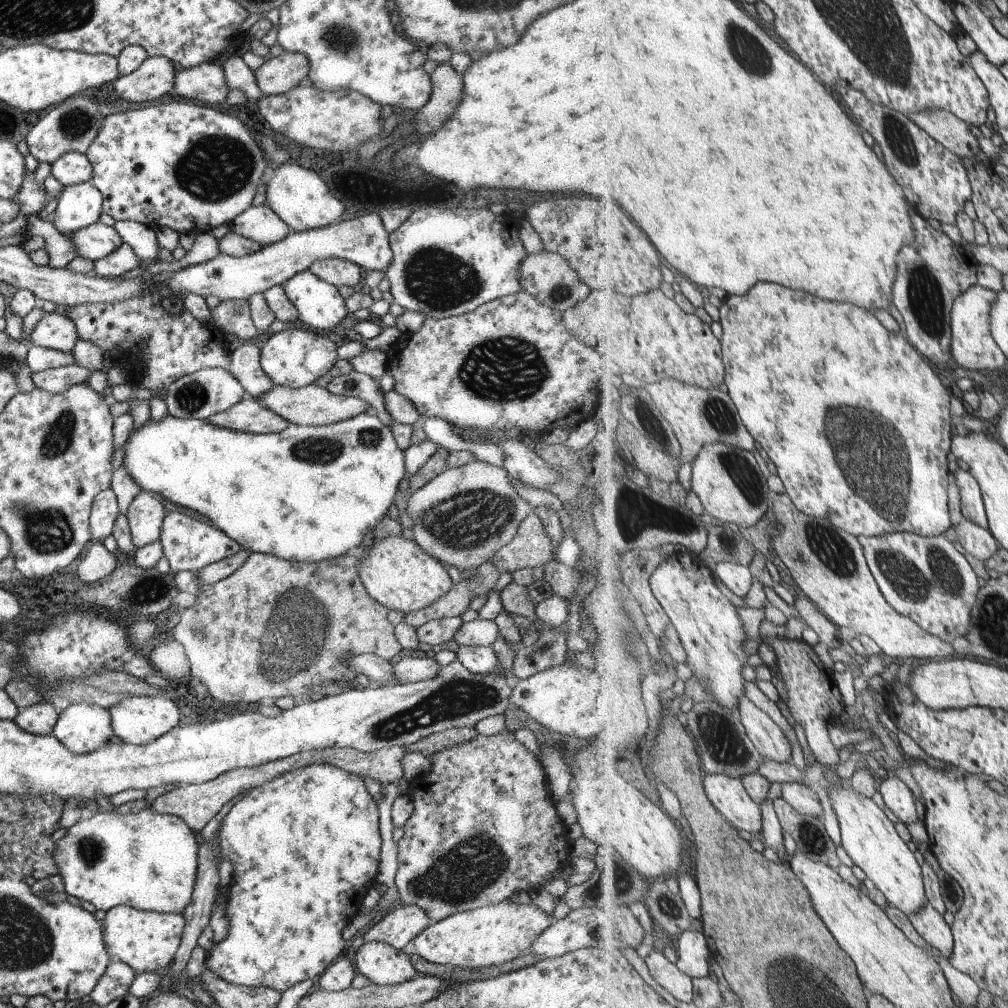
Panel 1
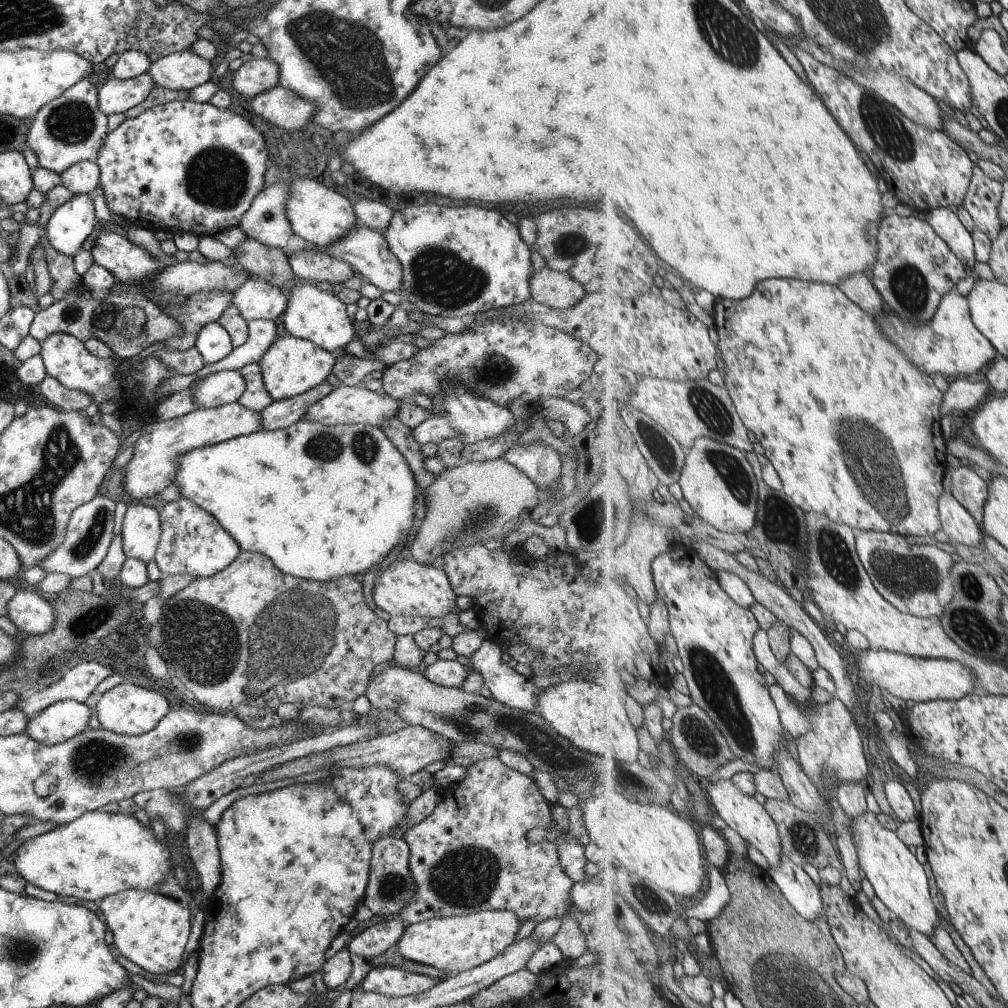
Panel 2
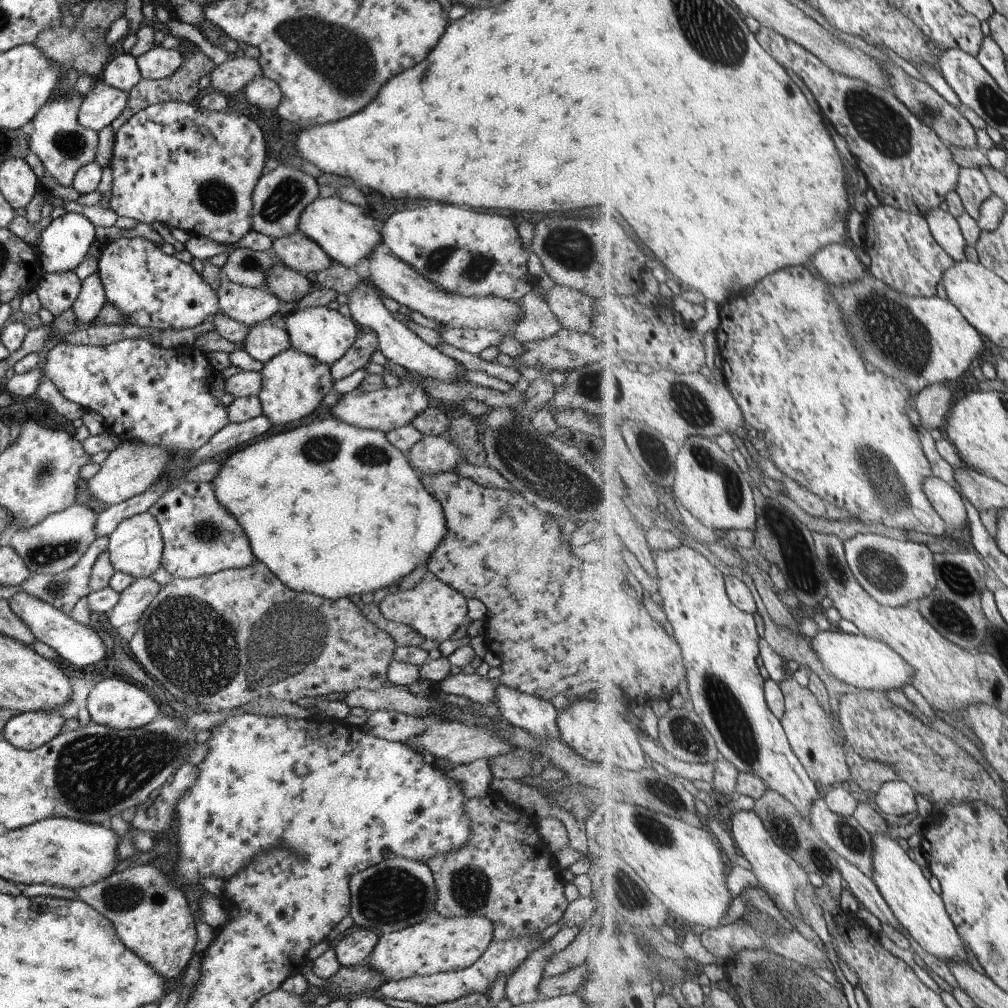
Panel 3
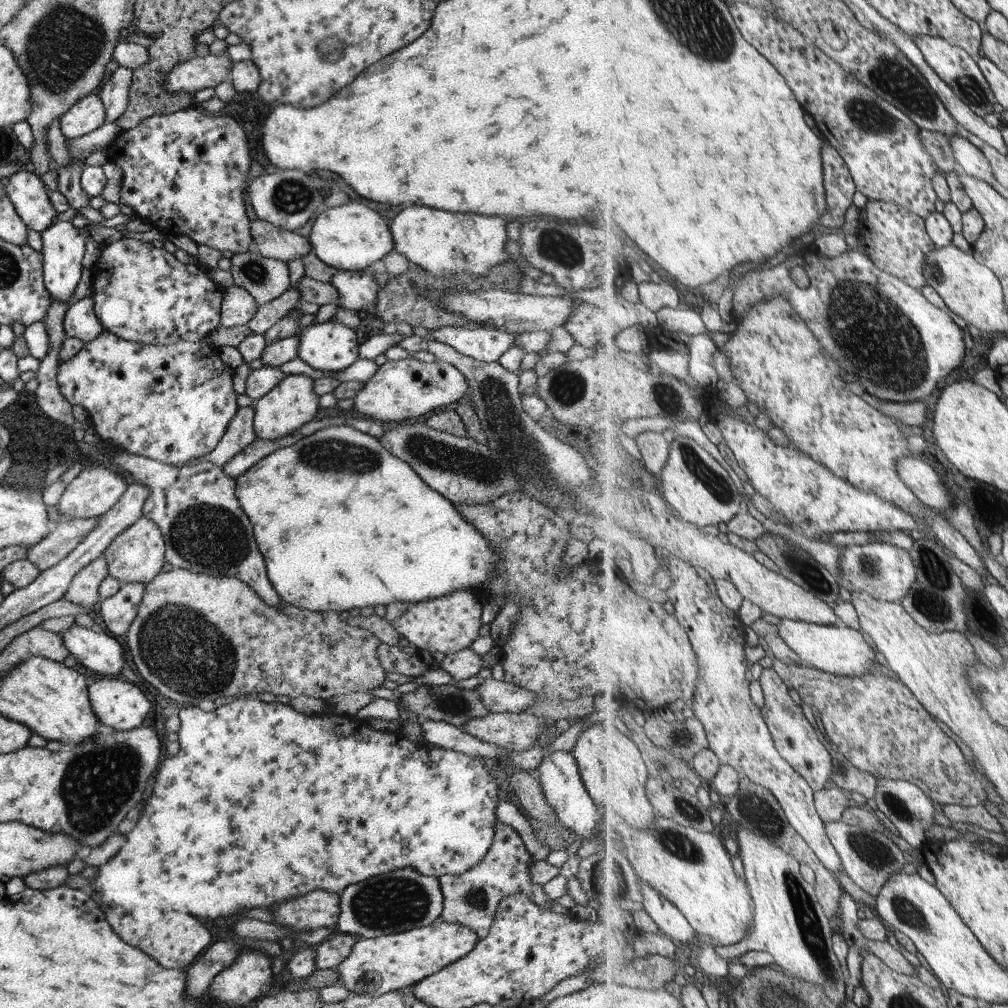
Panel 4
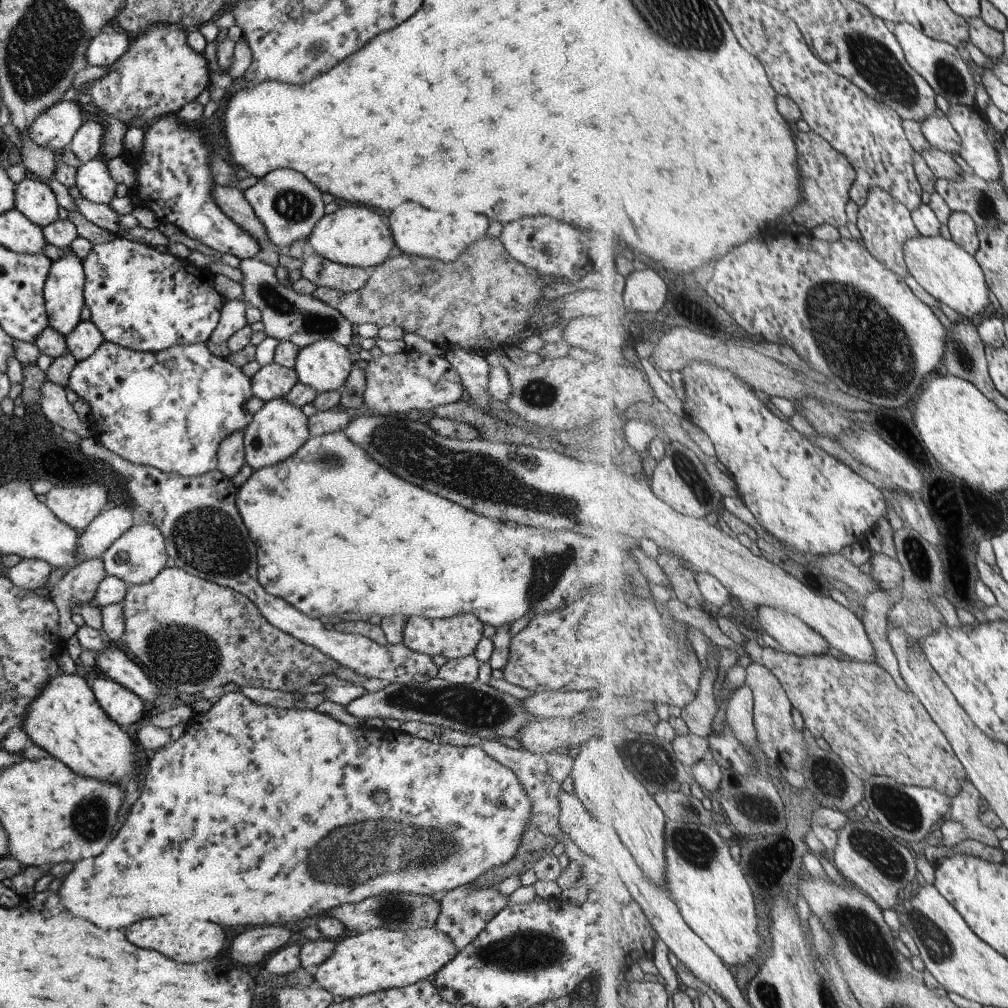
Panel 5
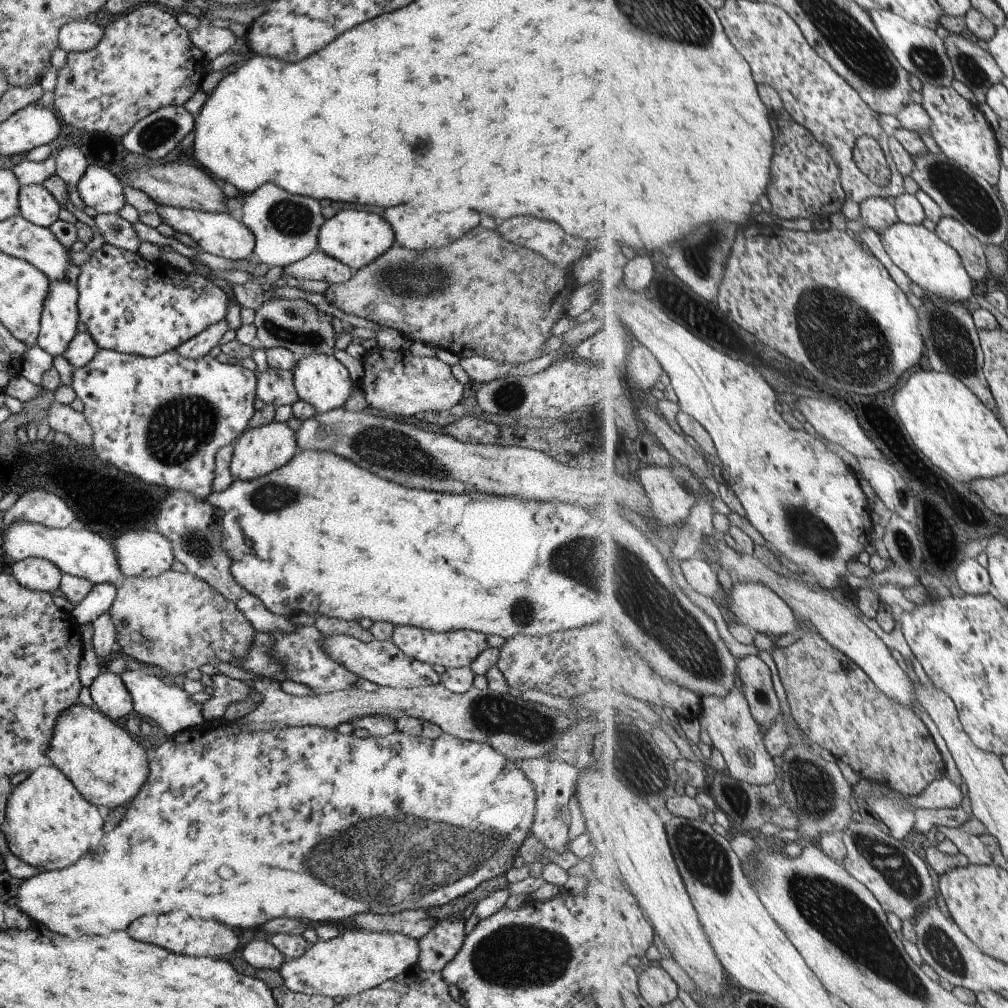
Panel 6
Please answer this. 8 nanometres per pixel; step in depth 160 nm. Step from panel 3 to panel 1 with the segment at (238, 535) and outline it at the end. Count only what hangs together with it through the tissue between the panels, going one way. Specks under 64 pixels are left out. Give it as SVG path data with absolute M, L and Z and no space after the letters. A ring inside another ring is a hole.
M183 512L165 514L158 542L161 546L162 556L169 564L171 573L195 572L209 564L219 562L227 556L233 556L235 552L240 550L233 540L227 538L213 524L201 522L201 520L197 520L189 514L183 514Z

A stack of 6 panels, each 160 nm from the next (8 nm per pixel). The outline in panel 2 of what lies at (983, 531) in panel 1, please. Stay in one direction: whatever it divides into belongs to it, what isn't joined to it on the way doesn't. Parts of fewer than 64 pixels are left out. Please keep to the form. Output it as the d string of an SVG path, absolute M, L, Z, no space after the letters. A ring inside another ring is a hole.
M953 494L941 497L940 517L943 531L955 542L967 546L982 547L981 523L955 498Z

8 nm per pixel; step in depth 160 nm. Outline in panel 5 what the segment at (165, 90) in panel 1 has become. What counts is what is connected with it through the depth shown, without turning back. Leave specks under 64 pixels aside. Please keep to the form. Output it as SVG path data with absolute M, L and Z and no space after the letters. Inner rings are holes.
M59 101L45 109L28 126L26 135L39 146L57 153L66 149L79 125L87 118L75 101Z

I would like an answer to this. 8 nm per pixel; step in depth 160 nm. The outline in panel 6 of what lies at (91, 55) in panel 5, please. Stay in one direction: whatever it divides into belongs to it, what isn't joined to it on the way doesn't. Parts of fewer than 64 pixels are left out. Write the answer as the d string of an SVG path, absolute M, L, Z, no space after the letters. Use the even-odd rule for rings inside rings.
M85 19L64 24L58 31L58 42L66 53L82 53L91 50L103 35L103 27Z

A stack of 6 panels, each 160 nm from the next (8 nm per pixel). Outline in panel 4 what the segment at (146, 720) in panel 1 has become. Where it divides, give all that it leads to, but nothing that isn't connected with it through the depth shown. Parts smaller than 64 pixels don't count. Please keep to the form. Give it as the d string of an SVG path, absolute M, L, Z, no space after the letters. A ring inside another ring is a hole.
M101 677L87 688L88 701L101 727L128 731L137 728L147 712L149 701L132 683L116 677Z

